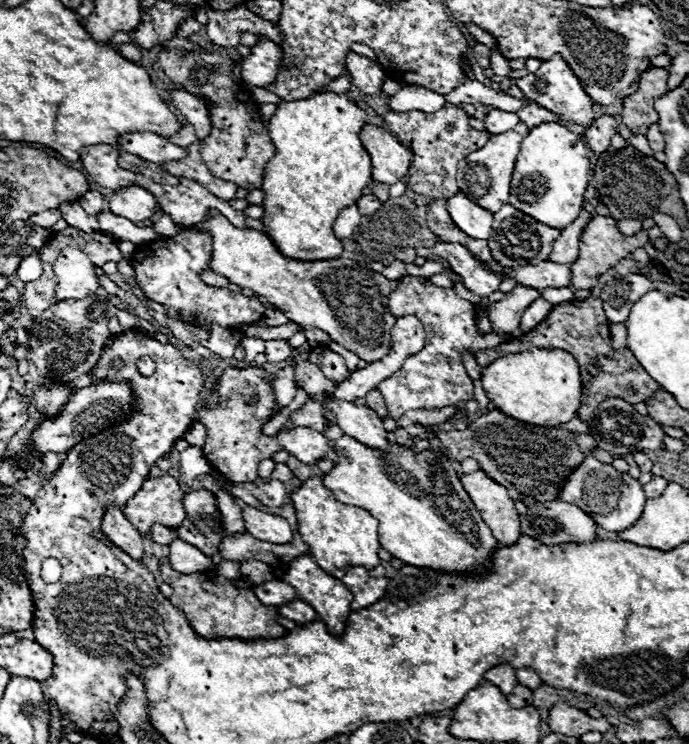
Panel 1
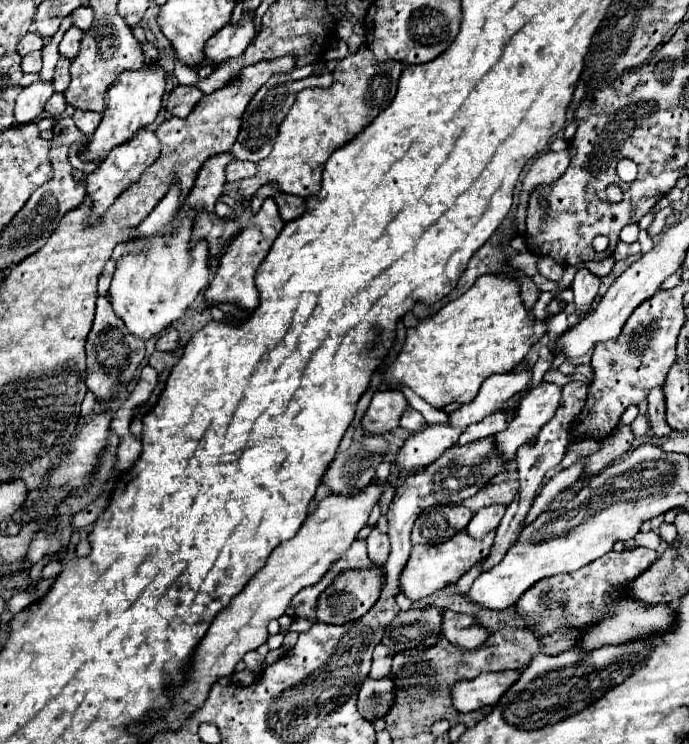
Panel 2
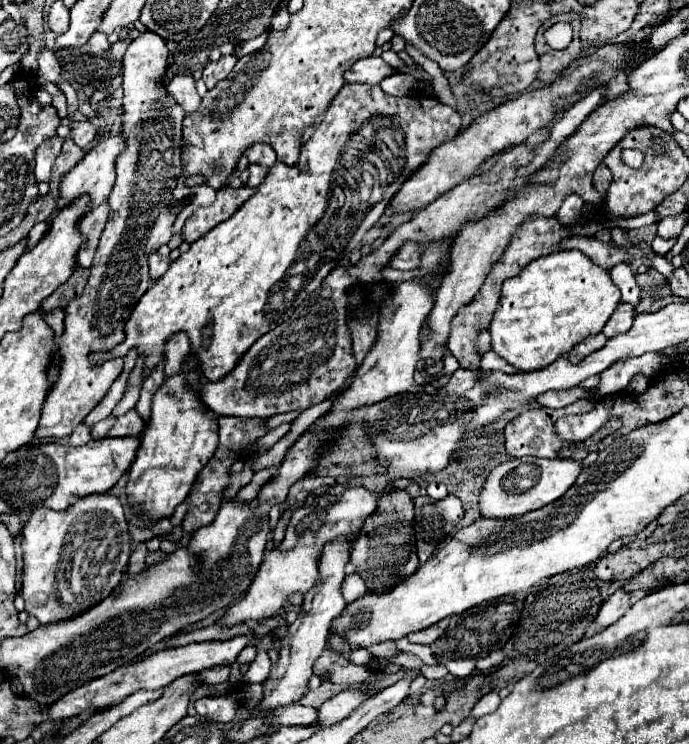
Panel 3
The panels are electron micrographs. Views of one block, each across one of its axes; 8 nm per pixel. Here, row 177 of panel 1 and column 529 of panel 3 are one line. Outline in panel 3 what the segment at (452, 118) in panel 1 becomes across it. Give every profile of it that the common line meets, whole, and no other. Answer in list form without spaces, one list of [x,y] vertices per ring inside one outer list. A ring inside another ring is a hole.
[[[578,400],[578,402],[574,402],[566,408],[560,408],[560,410],[552,410],[552,408],[528,408],[528,410],[524,410],[520,416],[516,416],[512,422],[508,422],[504,428],[506,452],[510,456],[516,456],[516,458],[536,456],[536,458],[560,458],[562,460],[564,456],[560,456],[560,450],[564,450],[566,444],[562,444],[562,440],[554,434],[554,422],[560,416],[574,414],[574,412],[590,412],[592,408],[594,408],[592,400]]]

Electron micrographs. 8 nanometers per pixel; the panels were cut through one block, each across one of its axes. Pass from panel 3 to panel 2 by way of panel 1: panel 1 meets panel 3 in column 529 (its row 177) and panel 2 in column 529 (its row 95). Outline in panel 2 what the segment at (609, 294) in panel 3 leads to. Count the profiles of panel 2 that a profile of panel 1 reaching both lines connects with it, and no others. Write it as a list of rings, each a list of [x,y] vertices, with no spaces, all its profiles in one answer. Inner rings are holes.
[[[504,274],[480,276],[466,294],[448,302],[436,314],[418,320],[414,328],[408,328],[406,342],[398,352],[398,356],[392,360],[392,364],[380,366],[378,372],[382,374],[382,384],[386,384],[388,388],[396,390],[398,384],[408,386],[412,392],[416,392],[422,400],[426,400],[434,408],[444,408],[450,402],[466,404],[474,400],[480,384],[490,374],[510,372],[516,364],[520,364],[520,360],[526,356],[530,346],[536,340],[540,340],[544,332],[546,332],[546,324],[534,322],[534,314],[522,306],[520,288],[512,276],[510,278],[506,278]]]

